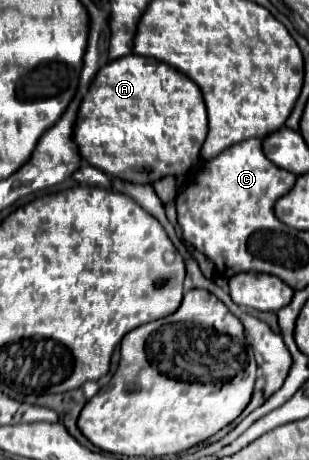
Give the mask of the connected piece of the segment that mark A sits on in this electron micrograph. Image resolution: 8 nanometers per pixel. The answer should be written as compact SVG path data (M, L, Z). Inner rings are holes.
M132 54L102 66L80 106L74 140L80 146L82 158L106 172L134 184L154 184L162 176L186 174L200 156L200 148L208 134L208 116L200 88L176 68Z

